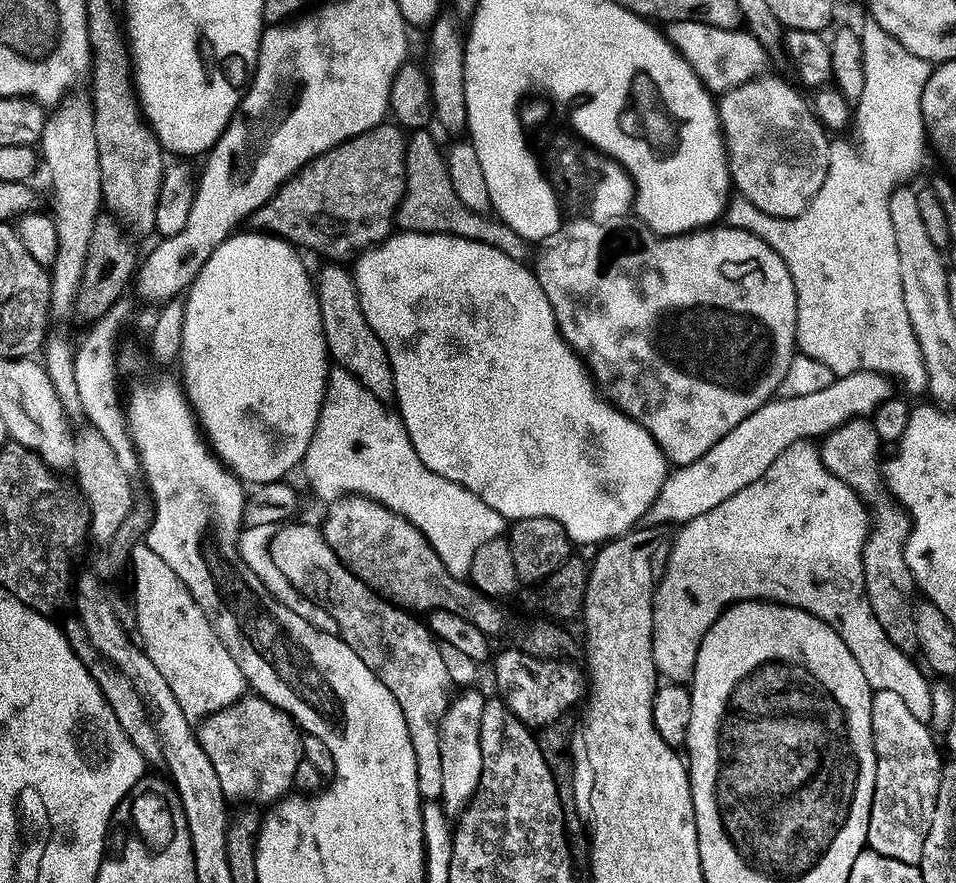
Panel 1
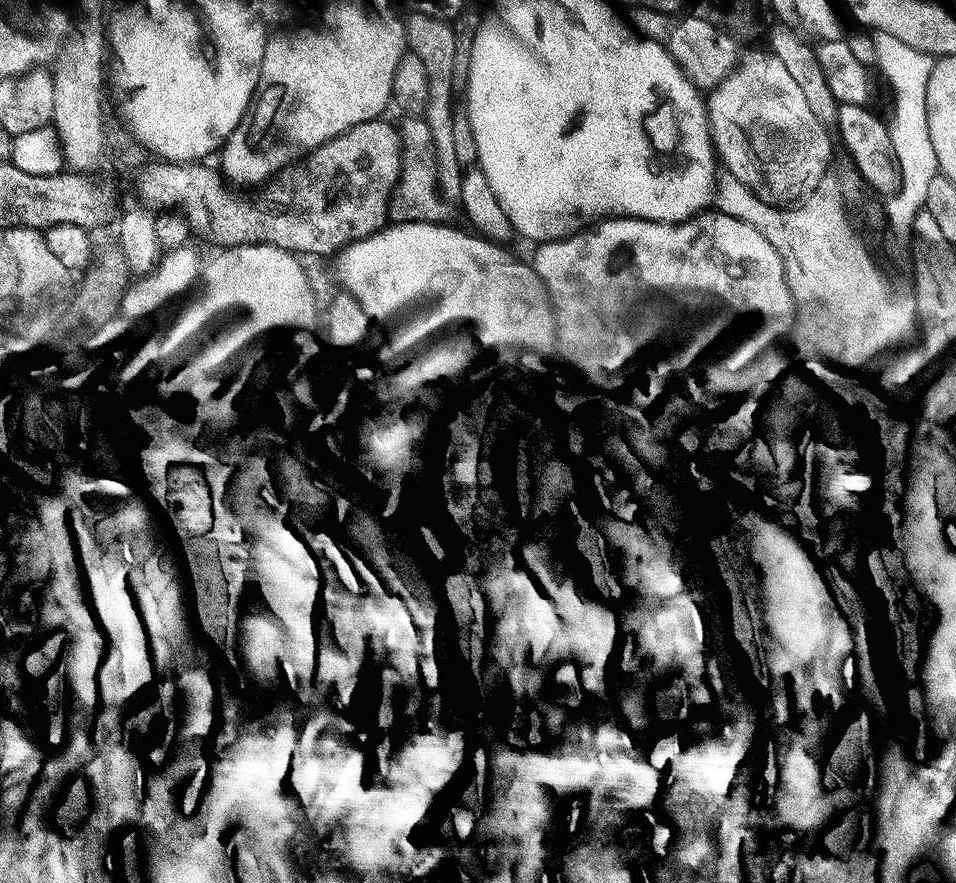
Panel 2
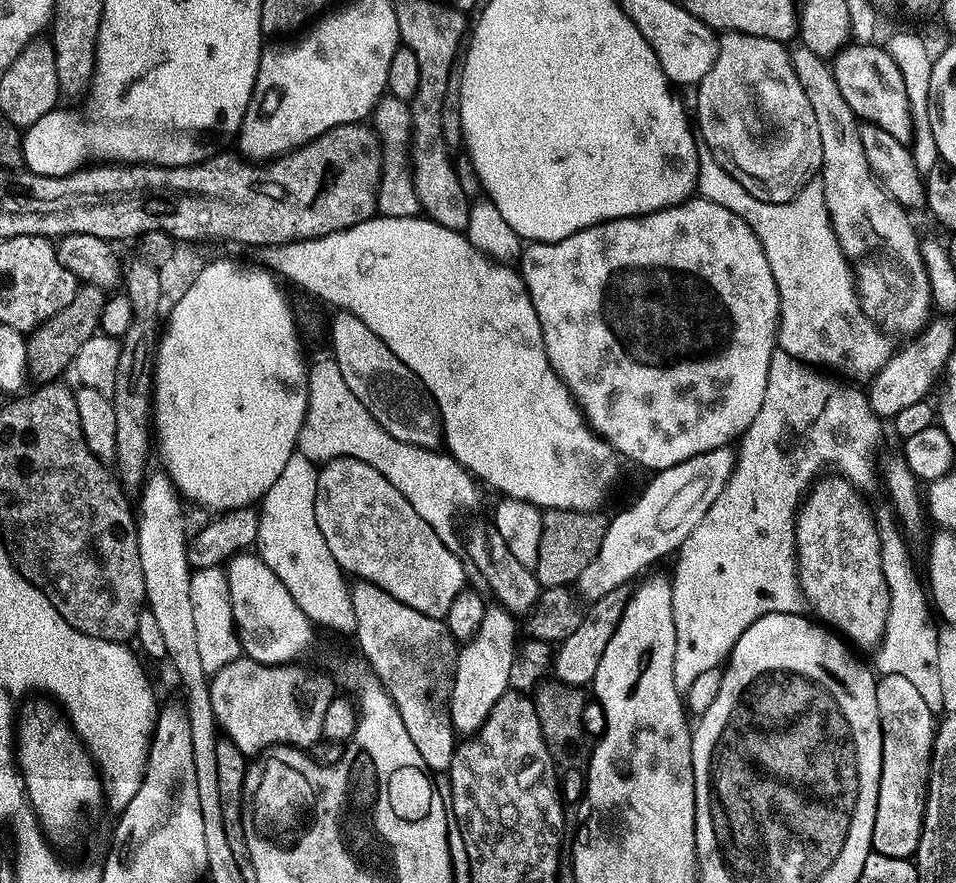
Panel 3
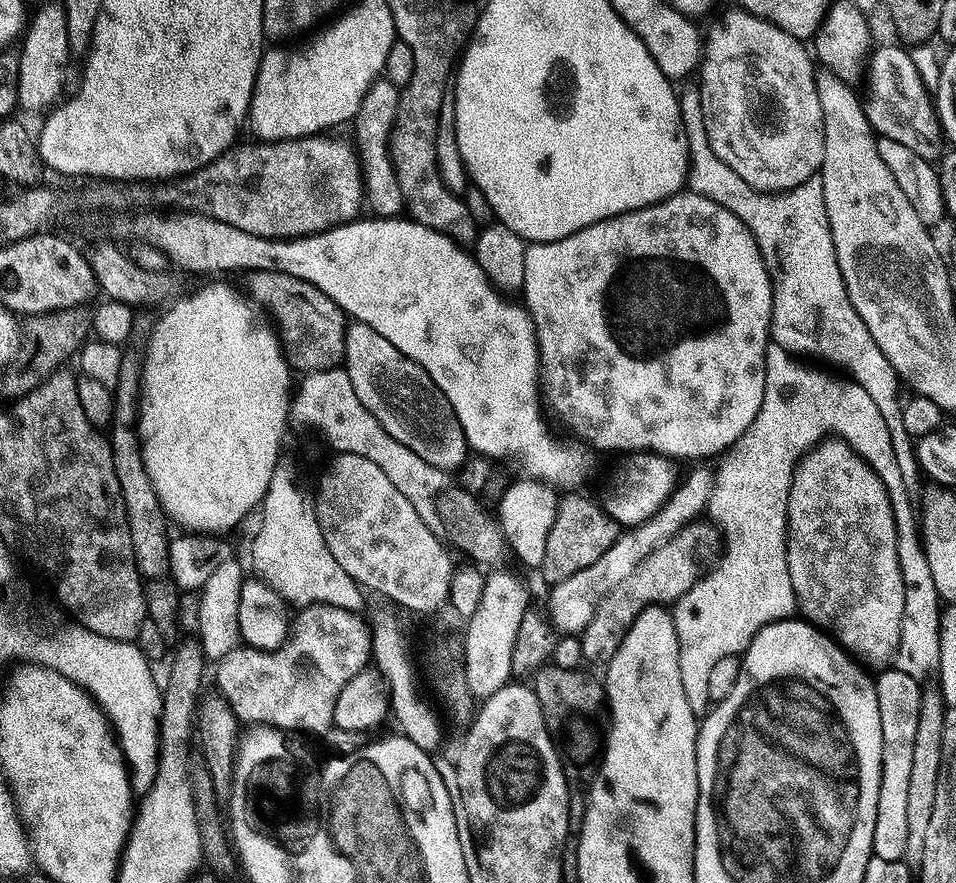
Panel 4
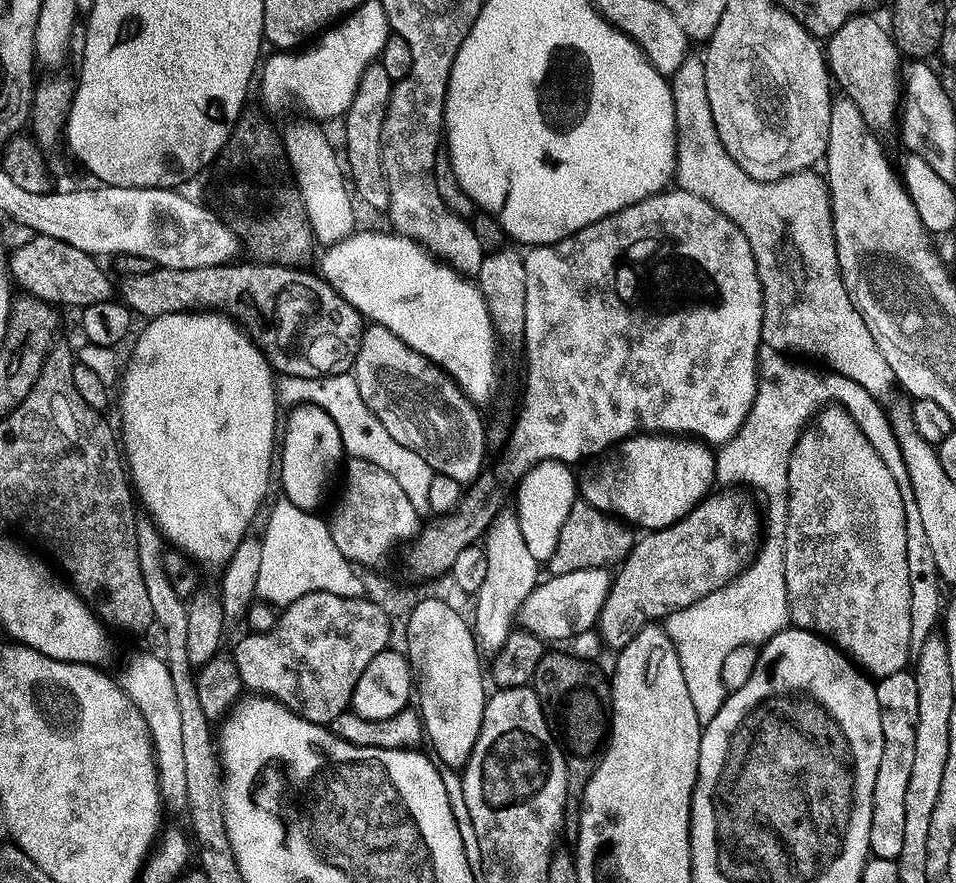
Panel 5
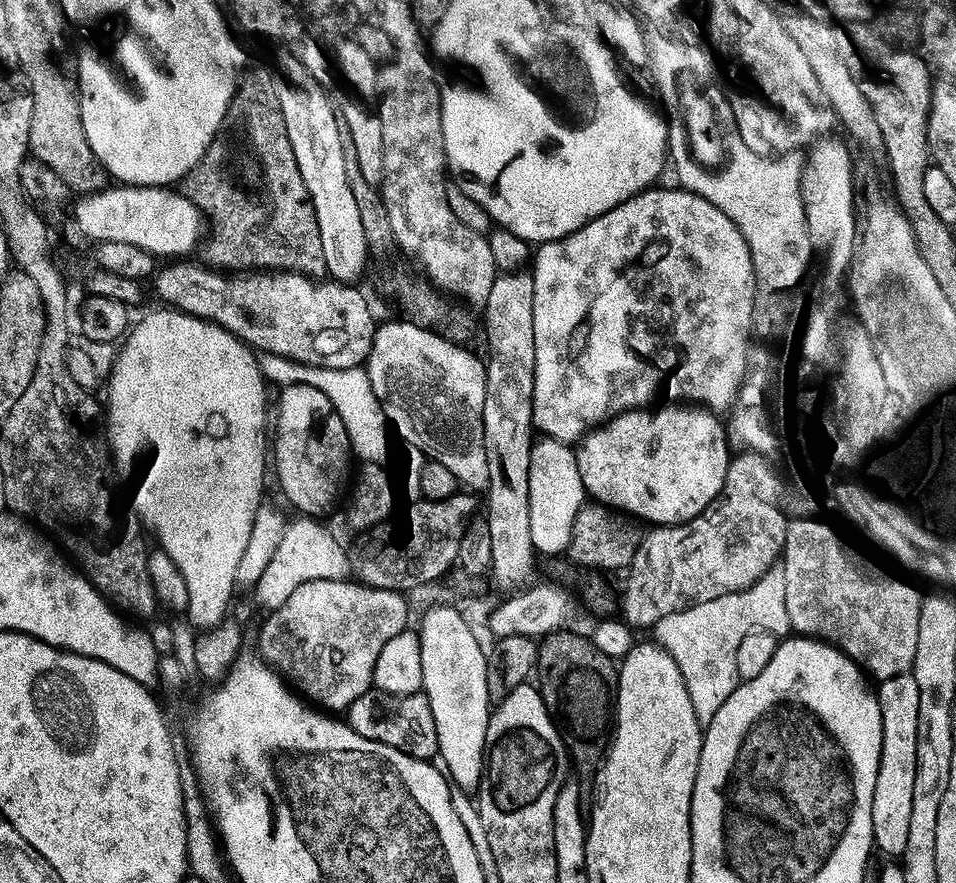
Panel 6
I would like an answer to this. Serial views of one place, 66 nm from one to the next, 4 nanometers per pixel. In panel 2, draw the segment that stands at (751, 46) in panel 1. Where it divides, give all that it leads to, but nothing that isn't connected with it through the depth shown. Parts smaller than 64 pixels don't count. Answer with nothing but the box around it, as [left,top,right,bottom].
[630,6,738,90]

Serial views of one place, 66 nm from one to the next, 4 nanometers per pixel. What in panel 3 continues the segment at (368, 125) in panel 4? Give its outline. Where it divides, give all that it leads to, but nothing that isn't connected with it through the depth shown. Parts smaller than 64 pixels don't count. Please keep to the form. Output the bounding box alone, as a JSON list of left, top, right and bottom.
[370,94,421,218]

